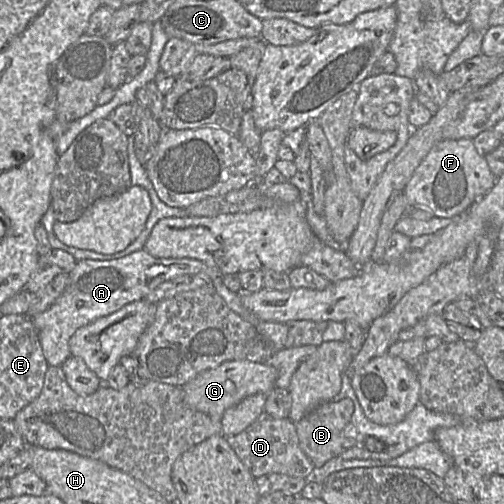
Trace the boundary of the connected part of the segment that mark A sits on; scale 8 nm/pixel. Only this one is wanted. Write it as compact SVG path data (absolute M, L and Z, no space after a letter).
M144 249L113 260L79 260L69 274L68 283L58 299L46 311L31 317L48 365L61 366L71 356L69 340L77 329L145 298L162 282L181 275L205 276L232 311L254 326L261 322L243 305L239 292L230 291L224 286L223 275L219 270L199 260L155 258Z

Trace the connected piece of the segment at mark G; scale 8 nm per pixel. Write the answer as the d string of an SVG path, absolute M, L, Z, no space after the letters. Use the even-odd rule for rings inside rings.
M248 360L226 361L208 369L182 386L185 404L197 411L209 415L214 421L221 422L224 412L254 394L267 396L275 387L278 371L263 362Z

